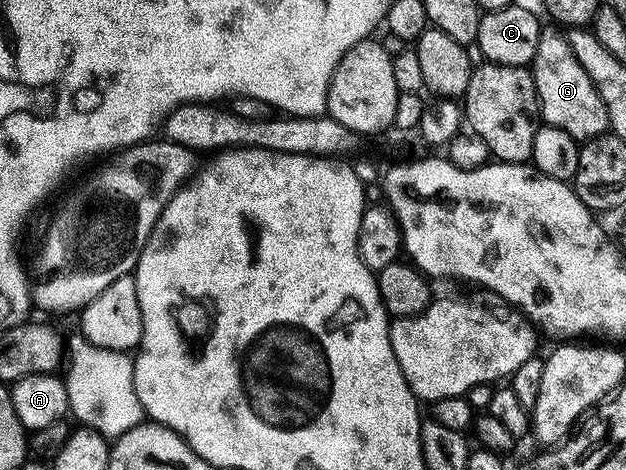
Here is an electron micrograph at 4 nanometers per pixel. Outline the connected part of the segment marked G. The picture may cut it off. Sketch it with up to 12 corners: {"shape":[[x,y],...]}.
{"shape":[[543,27],[532,61],[541,119],[577,142],[608,110],[565,35]]}

